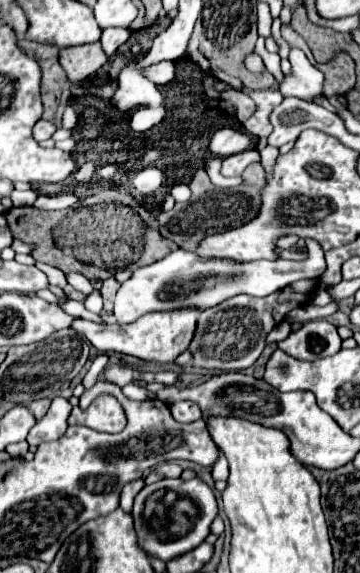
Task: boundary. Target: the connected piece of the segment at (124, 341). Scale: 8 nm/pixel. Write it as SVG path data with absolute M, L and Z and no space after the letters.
M183 307L177 311L153 311L129 325L97 325L91 321L85 321L77 317L71 323L71 329L75 329L81 337L89 339L93 347L99 351L115 351L123 355L133 355L143 361L155 361L155 363L171 363L175 361L191 343L197 327L197 319L201 315L201 309L195 307Z

